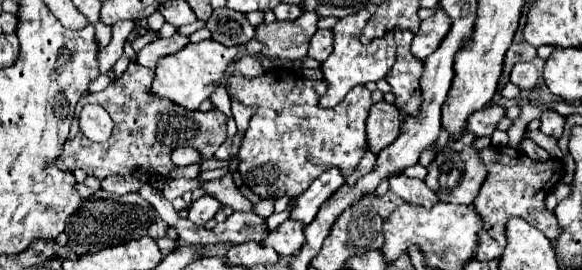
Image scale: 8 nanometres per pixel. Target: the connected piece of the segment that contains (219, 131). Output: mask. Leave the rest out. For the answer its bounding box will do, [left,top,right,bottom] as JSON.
[57,63,227,179]

